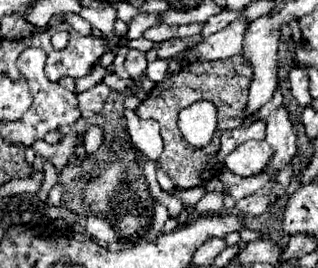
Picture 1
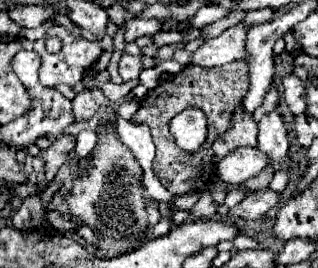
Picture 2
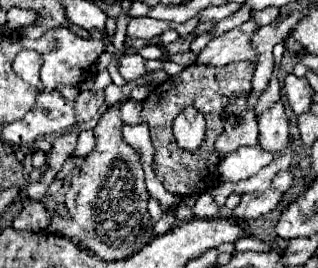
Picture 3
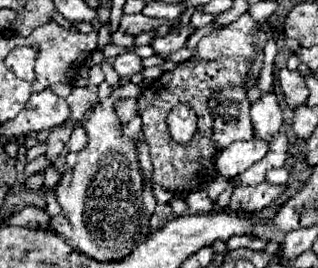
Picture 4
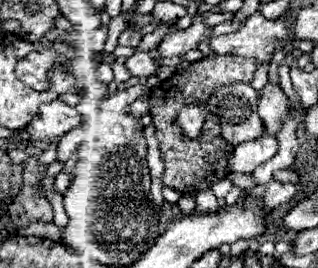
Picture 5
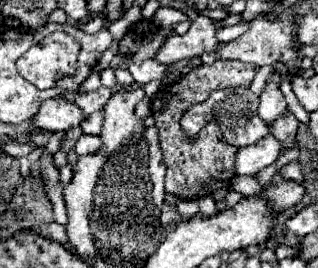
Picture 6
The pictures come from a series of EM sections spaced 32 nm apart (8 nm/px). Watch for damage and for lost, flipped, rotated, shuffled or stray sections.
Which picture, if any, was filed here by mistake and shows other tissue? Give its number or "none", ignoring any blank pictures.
none

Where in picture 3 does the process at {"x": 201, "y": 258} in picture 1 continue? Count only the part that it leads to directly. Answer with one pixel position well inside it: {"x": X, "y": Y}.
{"x": 200, "y": 265}

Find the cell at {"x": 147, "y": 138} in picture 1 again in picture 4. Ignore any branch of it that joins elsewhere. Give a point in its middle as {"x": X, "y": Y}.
{"x": 132, "y": 129}

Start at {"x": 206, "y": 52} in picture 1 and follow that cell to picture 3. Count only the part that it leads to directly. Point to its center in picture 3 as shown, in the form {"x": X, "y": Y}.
{"x": 237, "y": 45}

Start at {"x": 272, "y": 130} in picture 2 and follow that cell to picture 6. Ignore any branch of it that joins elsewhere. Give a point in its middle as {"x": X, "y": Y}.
{"x": 272, "y": 102}

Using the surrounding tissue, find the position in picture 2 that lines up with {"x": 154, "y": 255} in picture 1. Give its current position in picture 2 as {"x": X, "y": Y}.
{"x": 144, "y": 261}

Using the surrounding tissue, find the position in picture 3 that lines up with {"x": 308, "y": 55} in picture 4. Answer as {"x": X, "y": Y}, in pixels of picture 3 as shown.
{"x": 316, "y": 60}

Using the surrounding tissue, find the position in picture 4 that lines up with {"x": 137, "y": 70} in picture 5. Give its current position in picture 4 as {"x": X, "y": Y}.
{"x": 129, "y": 71}

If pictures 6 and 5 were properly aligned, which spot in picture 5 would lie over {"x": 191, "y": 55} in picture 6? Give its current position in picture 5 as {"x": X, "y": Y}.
{"x": 191, "y": 50}

